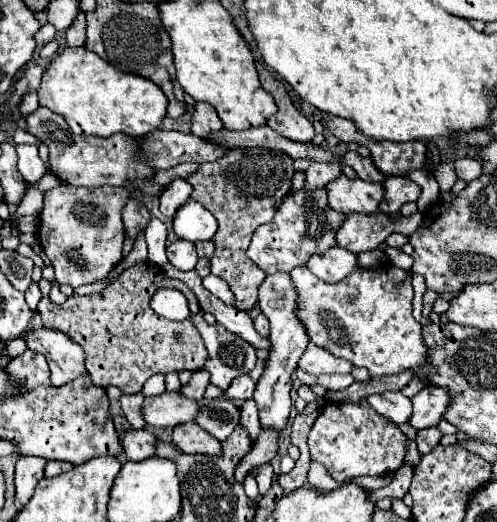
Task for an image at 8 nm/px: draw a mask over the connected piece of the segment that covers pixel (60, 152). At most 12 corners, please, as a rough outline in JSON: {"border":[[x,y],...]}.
{"border":[[43,106],[25,116],[27,132],[49,148],[53,174],[71,186],[163,192],[131,150],[141,140],[71,134]]}

